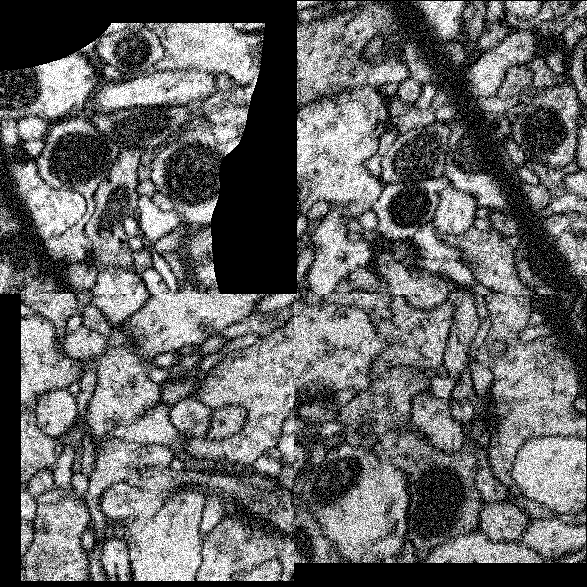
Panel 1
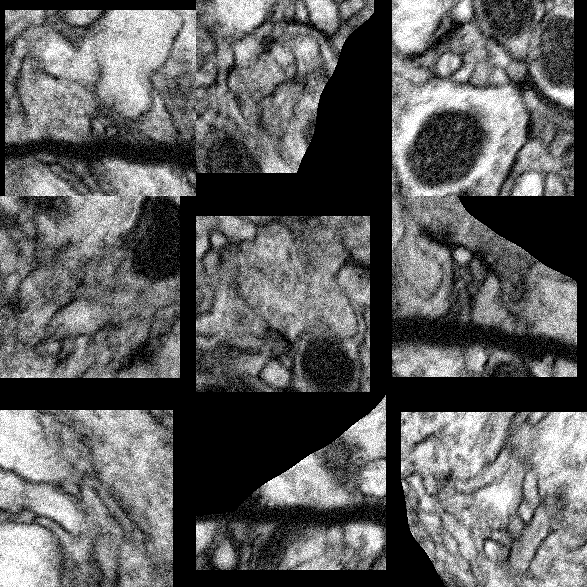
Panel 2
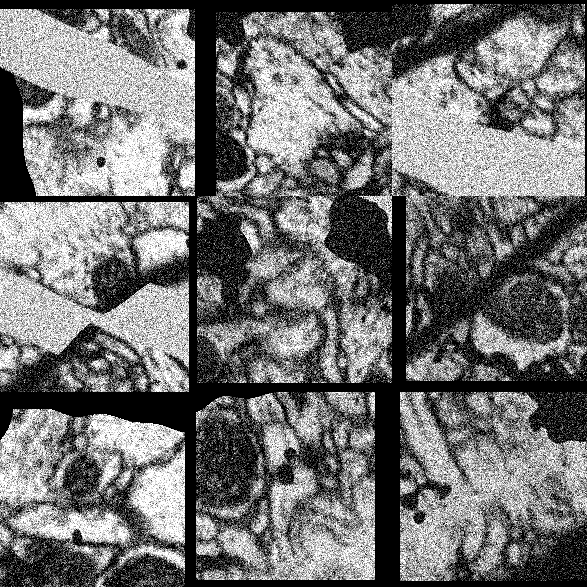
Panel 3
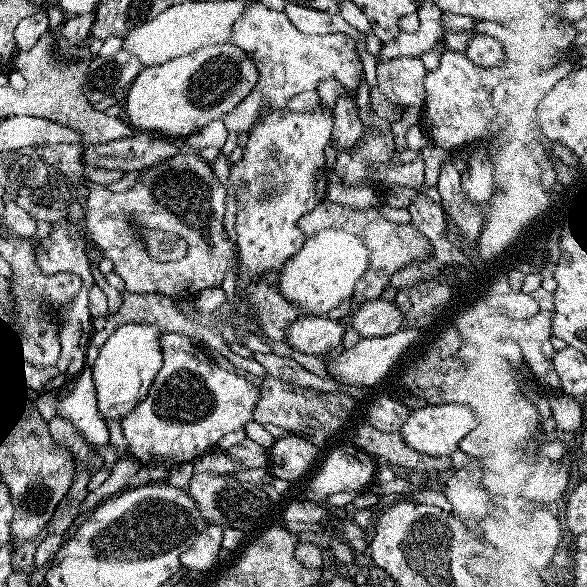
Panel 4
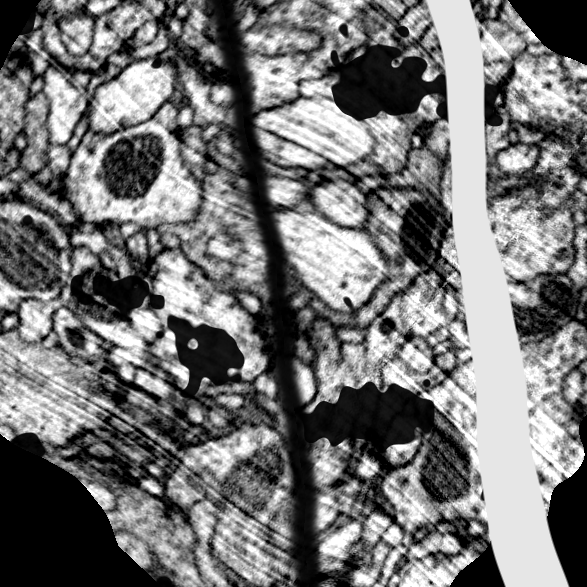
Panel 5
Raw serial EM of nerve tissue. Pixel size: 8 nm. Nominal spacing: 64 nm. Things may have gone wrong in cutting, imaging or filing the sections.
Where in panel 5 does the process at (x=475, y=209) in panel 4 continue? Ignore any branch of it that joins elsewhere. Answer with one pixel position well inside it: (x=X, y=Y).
(x=496, y=136)

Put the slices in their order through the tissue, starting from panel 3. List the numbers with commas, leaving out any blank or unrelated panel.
3, 1, 2, 5, 4

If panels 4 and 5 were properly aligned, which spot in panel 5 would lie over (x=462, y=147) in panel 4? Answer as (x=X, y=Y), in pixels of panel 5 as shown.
(x=523, y=121)

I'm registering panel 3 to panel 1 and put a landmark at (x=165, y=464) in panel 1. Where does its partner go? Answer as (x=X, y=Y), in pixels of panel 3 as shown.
(x=267, y=296)

